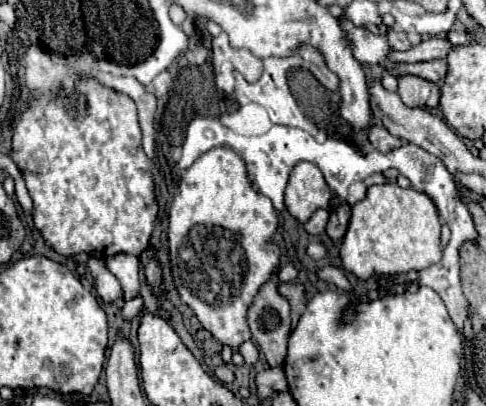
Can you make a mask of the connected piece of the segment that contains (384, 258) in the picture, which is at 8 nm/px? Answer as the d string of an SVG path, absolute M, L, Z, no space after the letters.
M396 183L372 185L366 197L352 207L348 231L342 239L340 259L344 269L358 279L374 275L396 275L426 269L442 259L440 217L430 195L402 189Z

